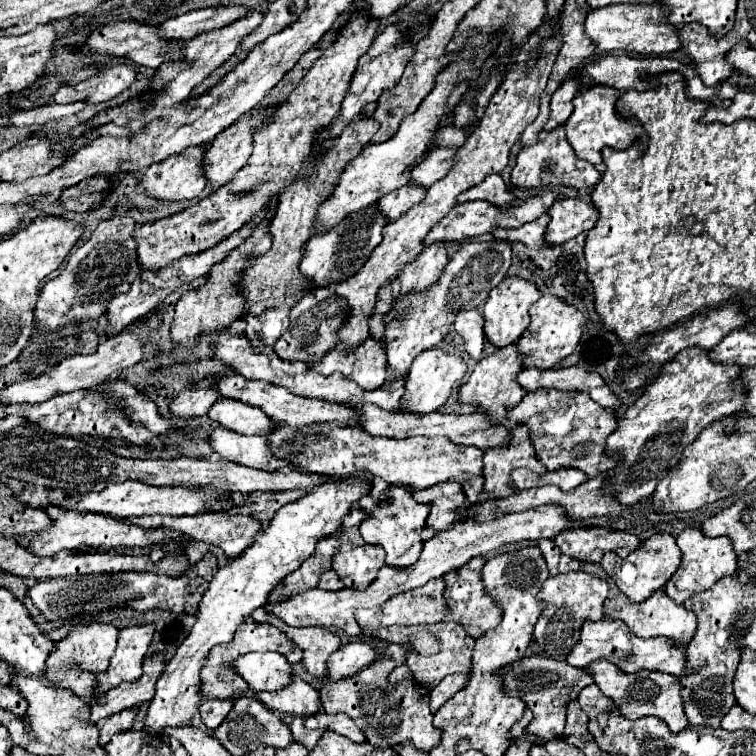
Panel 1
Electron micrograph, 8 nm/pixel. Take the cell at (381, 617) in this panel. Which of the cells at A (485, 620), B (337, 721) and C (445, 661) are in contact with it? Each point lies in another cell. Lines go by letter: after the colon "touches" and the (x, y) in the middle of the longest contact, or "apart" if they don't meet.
A: touches (444, 598)
B: apart
C: touches (432, 623)

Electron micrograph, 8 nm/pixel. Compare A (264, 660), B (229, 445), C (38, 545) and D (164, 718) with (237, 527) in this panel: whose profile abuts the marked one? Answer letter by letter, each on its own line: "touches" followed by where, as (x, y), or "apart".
A: apart
B: apart
C: touches (157, 528)
D: touches (239, 555)

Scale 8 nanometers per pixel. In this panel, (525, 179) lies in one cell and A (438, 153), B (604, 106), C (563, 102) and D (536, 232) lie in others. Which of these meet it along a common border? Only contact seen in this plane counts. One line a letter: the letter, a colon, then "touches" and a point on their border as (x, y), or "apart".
A: apart
B: touches (573, 149)
C: touches (553, 128)
D: apart

